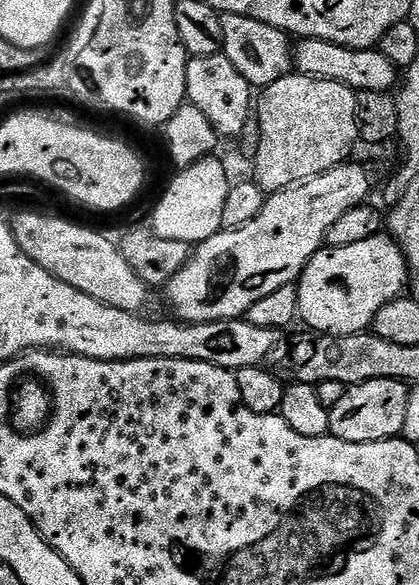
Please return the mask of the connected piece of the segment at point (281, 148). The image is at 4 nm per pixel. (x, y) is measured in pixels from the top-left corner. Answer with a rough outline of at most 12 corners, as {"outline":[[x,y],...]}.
{"outline":[[263,86],[254,180],[266,195],[337,169],[360,141],[356,93]]}

